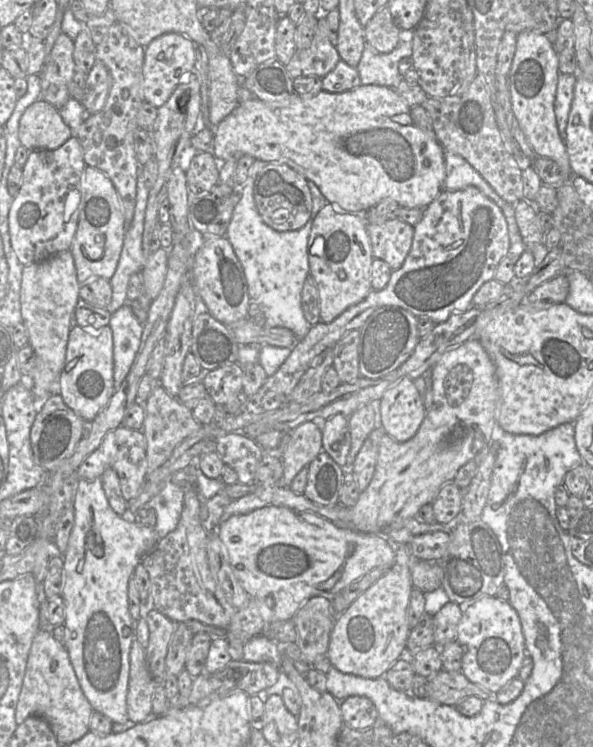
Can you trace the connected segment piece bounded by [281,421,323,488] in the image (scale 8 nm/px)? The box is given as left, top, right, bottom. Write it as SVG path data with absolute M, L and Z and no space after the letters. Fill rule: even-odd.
M312 421L304 422L289 433L287 444L281 454L283 475L281 484L291 485L294 477L321 452L322 432Z

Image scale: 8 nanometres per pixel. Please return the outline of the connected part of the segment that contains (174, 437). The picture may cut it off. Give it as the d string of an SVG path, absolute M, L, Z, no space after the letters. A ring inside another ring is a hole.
M156 385L145 403L141 403L144 408L144 422L142 431L147 441L147 475L163 465L171 456L174 449L184 439L197 432L203 424L198 422L192 410L181 403L177 397L172 397L161 385Z

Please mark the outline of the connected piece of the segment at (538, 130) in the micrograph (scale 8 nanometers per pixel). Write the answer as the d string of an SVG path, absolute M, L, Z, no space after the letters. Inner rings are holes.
M534 31L519 33L509 72L509 88L515 120L534 152L556 162L562 174L571 180L574 175L565 142L559 134L554 110L560 74L558 54L550 36Z

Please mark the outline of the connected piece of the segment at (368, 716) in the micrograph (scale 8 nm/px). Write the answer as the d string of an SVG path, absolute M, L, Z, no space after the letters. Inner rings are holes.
M350 696L340 702L343 723L356 730L367 730L379 719L373 702L365 696Z

